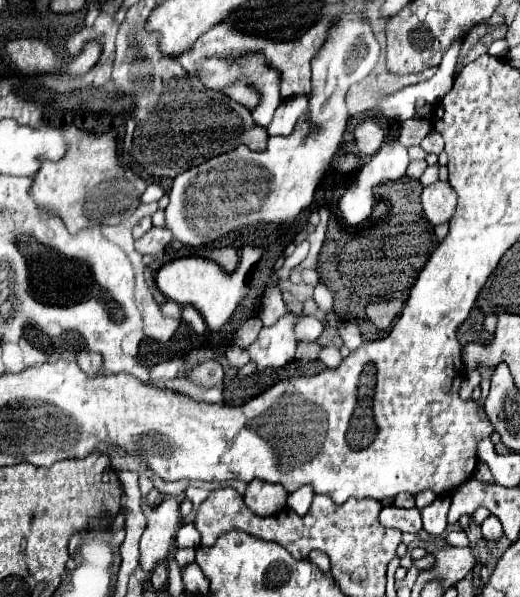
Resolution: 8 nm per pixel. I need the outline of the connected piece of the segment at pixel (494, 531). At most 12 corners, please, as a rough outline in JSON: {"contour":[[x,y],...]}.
{"contour":[[495,515],[483,521],[481,531],[485,539],[499,539],[503,535]]}

